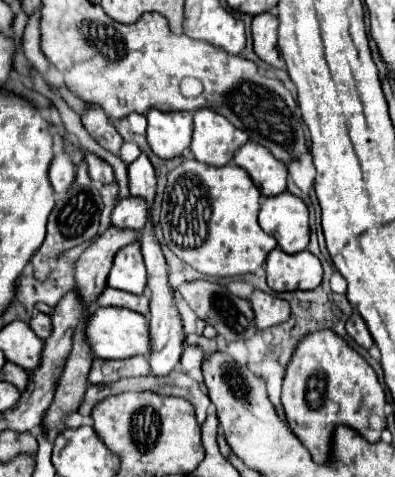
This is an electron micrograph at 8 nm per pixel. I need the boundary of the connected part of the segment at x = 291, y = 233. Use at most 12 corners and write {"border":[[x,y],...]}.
{"border":[[291,192],[267,198],[259,224],[287,254],[309,244],[309,210]]}

